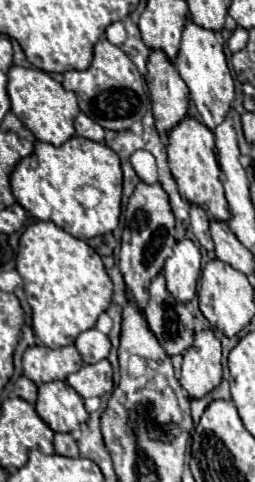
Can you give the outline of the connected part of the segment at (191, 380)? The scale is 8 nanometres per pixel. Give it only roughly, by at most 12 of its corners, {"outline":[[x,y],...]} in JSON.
{"outline":[[194,333],[180,385],[204,397],[222,379],[220,339]]}

